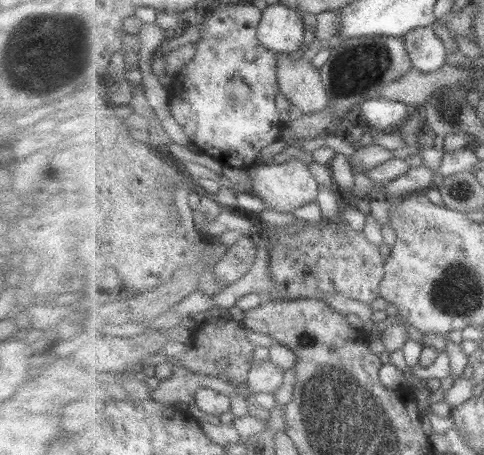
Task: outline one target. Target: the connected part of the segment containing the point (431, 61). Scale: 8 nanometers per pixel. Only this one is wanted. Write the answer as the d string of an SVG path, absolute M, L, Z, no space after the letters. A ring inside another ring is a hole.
M430 27L418 28L404 37L413 65L422 72L439 71L448 64L442 38Z

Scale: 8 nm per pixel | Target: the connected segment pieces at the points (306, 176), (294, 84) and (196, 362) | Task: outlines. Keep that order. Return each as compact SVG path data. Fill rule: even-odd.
M291 159L282 164L268 164L264 166L254 166L249 170L252 179L252 193L264 200L267 208L279 212L292 213L294 209L316 201L320 192L320 183L310 170L310 163L304 160Z
M278 53L279 57L279 81L281 84L281 94L294 105L299 107L304 114L324 111L331 104L326 85L322 78L321 69L314 64L306 62L306 59L296 59L290 53Z
M235 319L226 322L223 326L218 326L217 324L207 324L203 330L198 330L194 334L194 341L191 345L191 350L177 356L177 360L182 363L182 366L190 369L192 374L196 374L196 377L201 376L202 374L210 374L213 377L221 378L226 380L230 384L238 388L246 387L246 392L241 394L245 396L249 404L249 413L250 415L259 418L260 421L264 423L270 421L271 410L266 410L262 406L254 404L254 394L248 392L248 377L250 377L250 371L252 367L256 364L254 360L254 352L256 344L248 340L246 336L246 328L240 322ZM228 358L228 363L224 369L220 369L217 366L217 362L221 359Z

